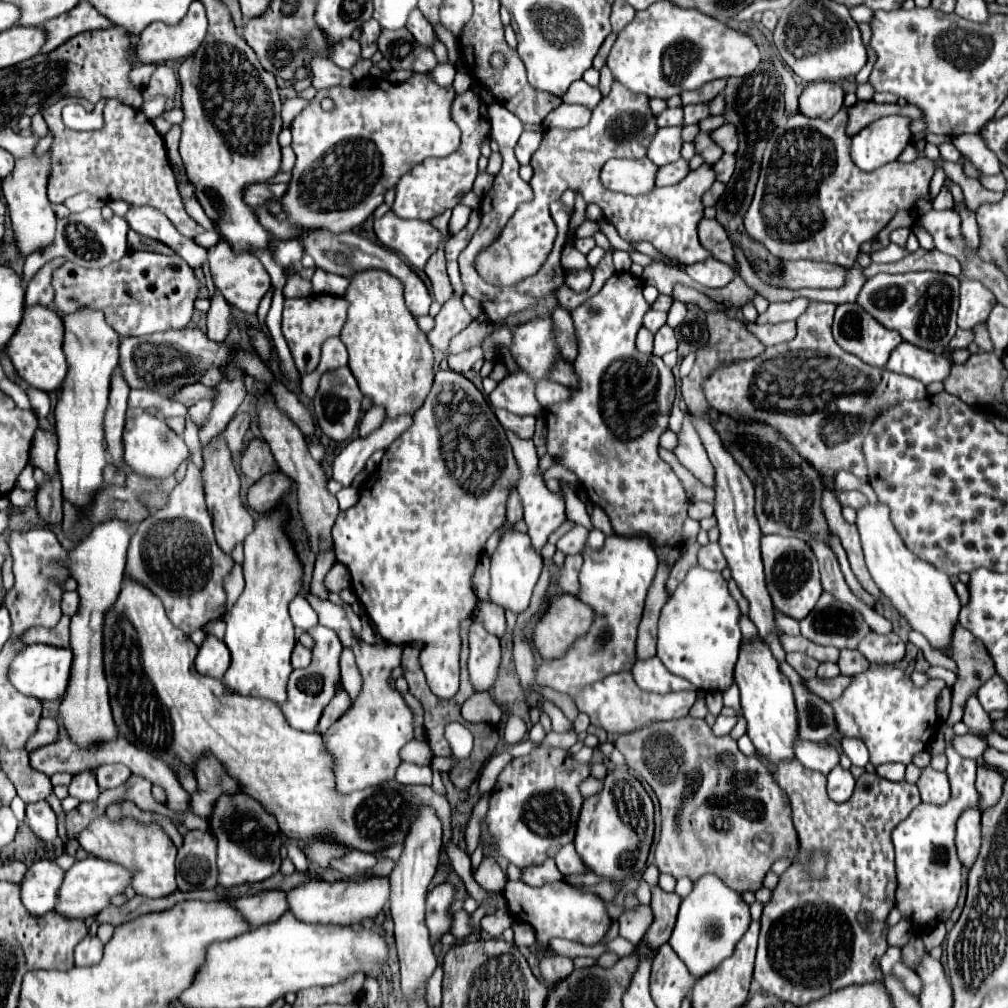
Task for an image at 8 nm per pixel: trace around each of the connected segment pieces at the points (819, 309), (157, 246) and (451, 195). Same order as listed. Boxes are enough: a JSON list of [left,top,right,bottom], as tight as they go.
[[704,301,926,477],[128,231,176,255],[394,91,490,221]]

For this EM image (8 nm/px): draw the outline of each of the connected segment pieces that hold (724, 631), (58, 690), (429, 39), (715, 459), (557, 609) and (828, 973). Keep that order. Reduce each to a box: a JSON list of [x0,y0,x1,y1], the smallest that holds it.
[[658,565,740,691],[8,645,72,699],[406,9,436,49],[692,419,776,637],[534,593,594,659],[754,761,920,1007]]

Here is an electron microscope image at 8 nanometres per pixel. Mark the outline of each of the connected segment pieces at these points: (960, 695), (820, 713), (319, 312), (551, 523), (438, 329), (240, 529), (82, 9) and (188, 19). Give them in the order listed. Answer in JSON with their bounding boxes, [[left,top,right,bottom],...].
[[942,623,996,725],[780,661,838,741],[282,295,348,375],[506,431,566,553],[428,297,472,355],[204,437,254,553],[42,1,112,53],[136,1,208,63]]

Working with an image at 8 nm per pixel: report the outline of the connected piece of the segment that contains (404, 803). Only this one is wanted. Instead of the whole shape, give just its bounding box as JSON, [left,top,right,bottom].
[104,579,450,853]

